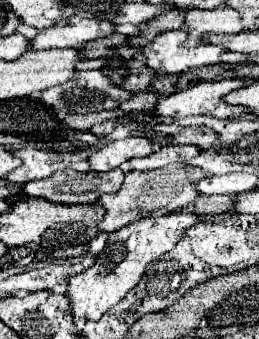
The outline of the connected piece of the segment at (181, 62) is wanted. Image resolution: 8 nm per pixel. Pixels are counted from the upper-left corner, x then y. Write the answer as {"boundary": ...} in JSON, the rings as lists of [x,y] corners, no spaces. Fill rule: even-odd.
{"boundary":[[[183,30],[159,32],[155,40],[141,50],[147,68],[155,70],[157,74],[183,74],[199,66],[217,64],[219,56],[225,52],[221,46],[213,44],[199,44],[187,48],[183,46],[185,40],[187,34],[183,34]]]}

